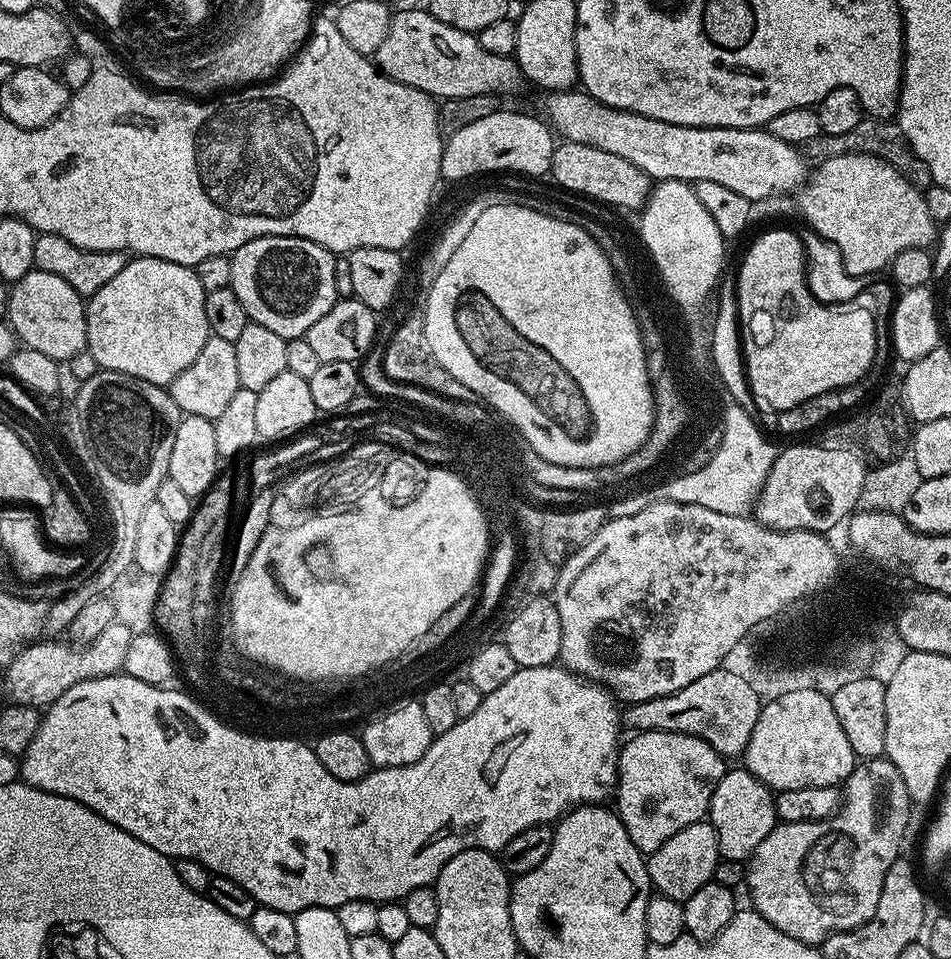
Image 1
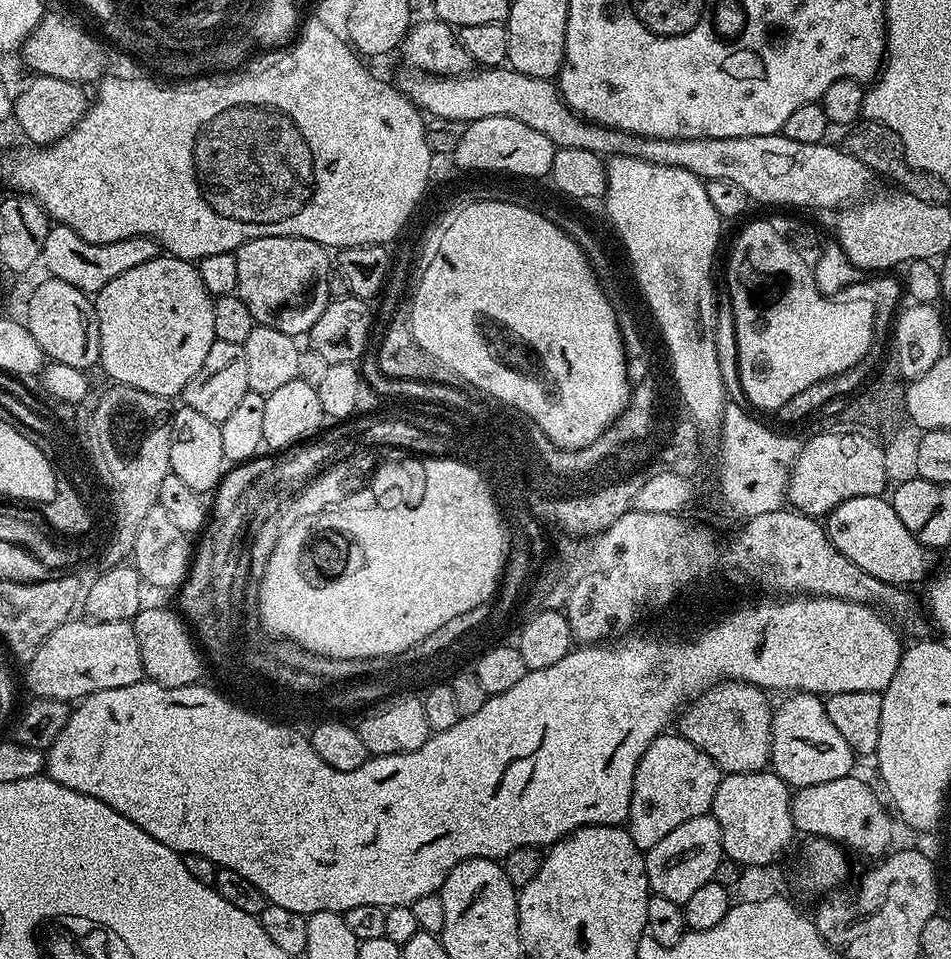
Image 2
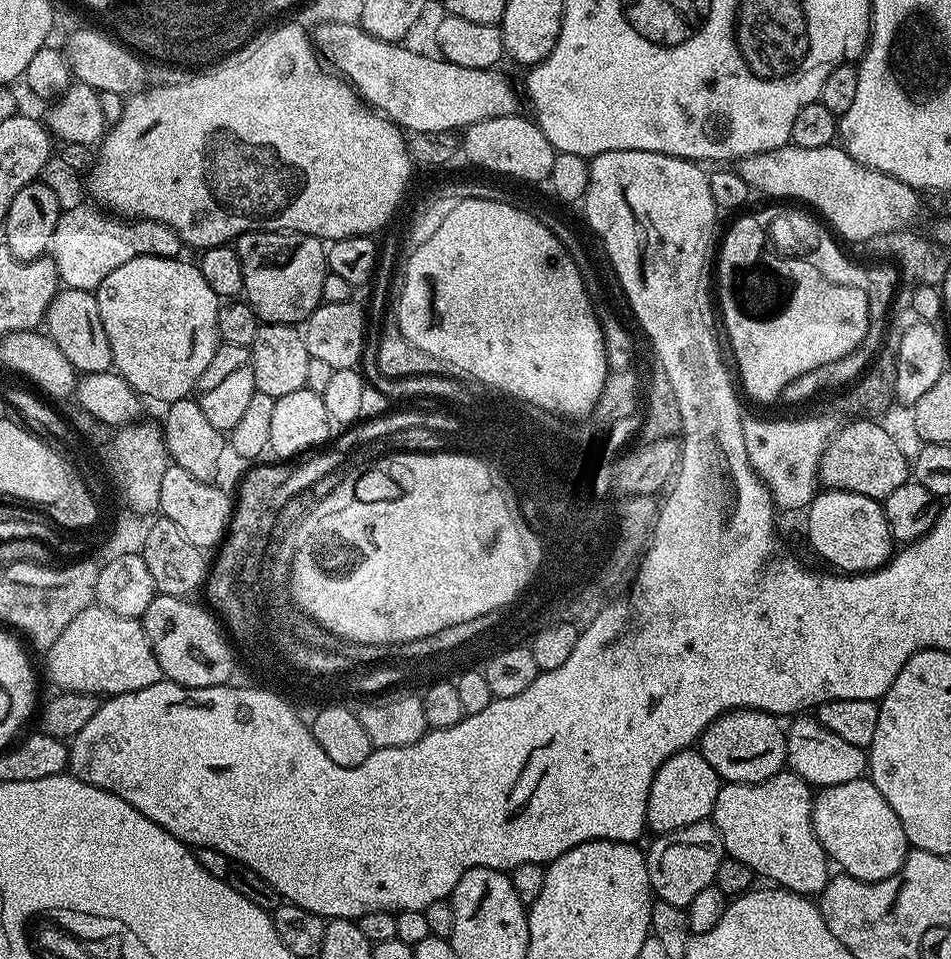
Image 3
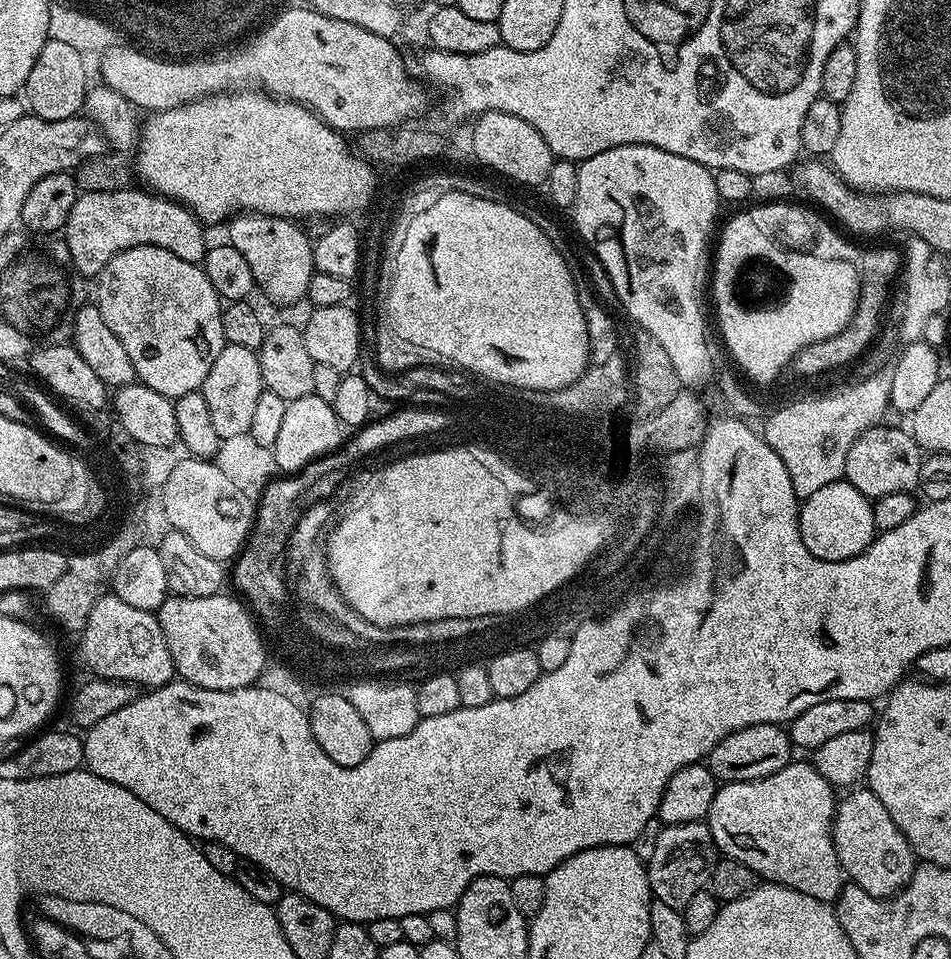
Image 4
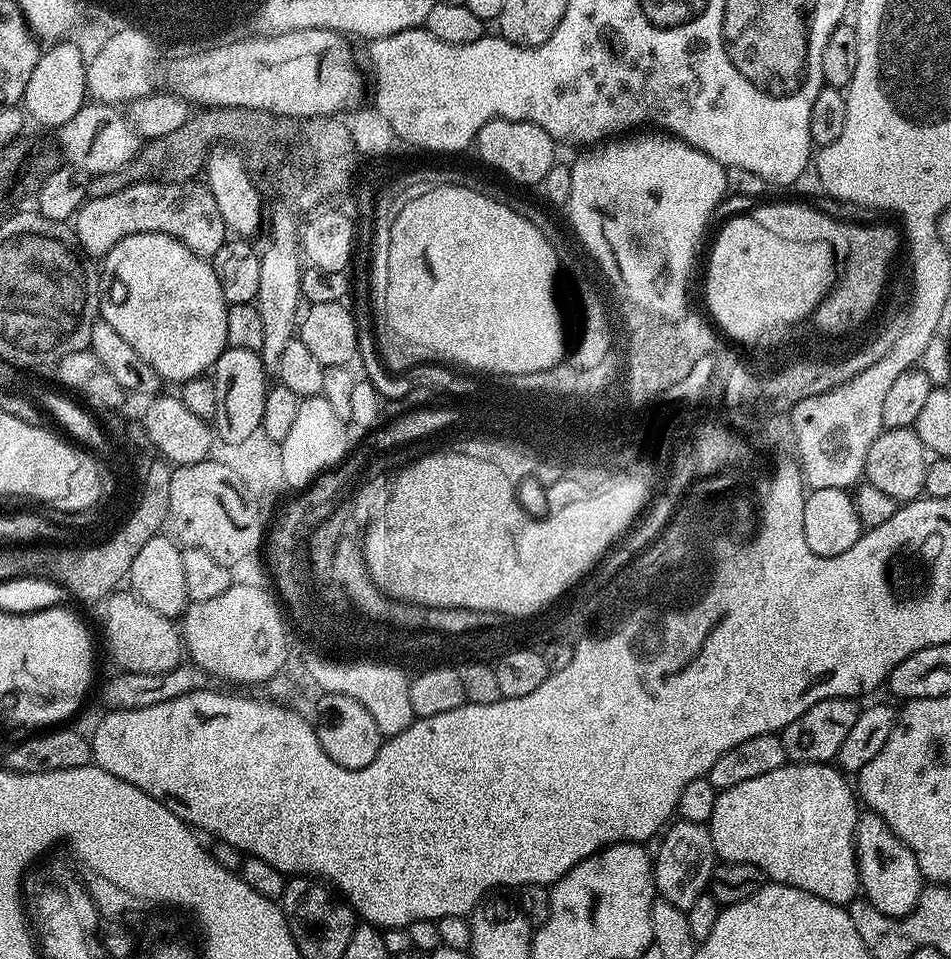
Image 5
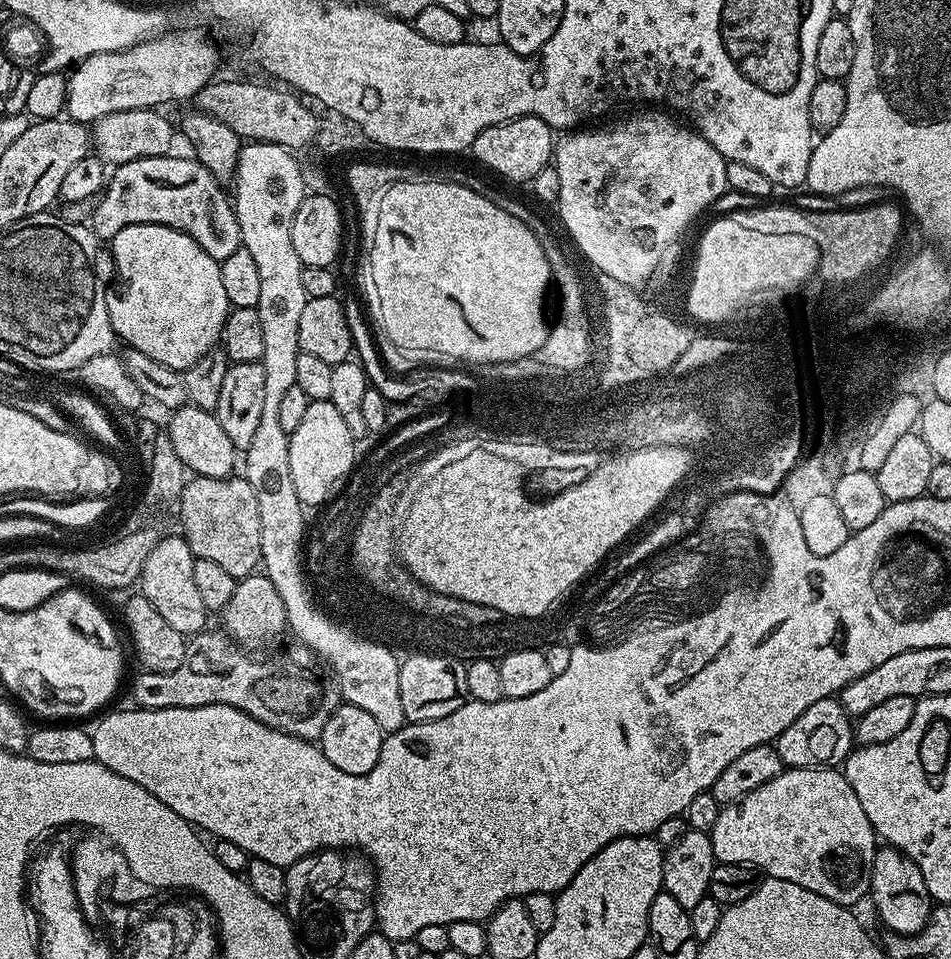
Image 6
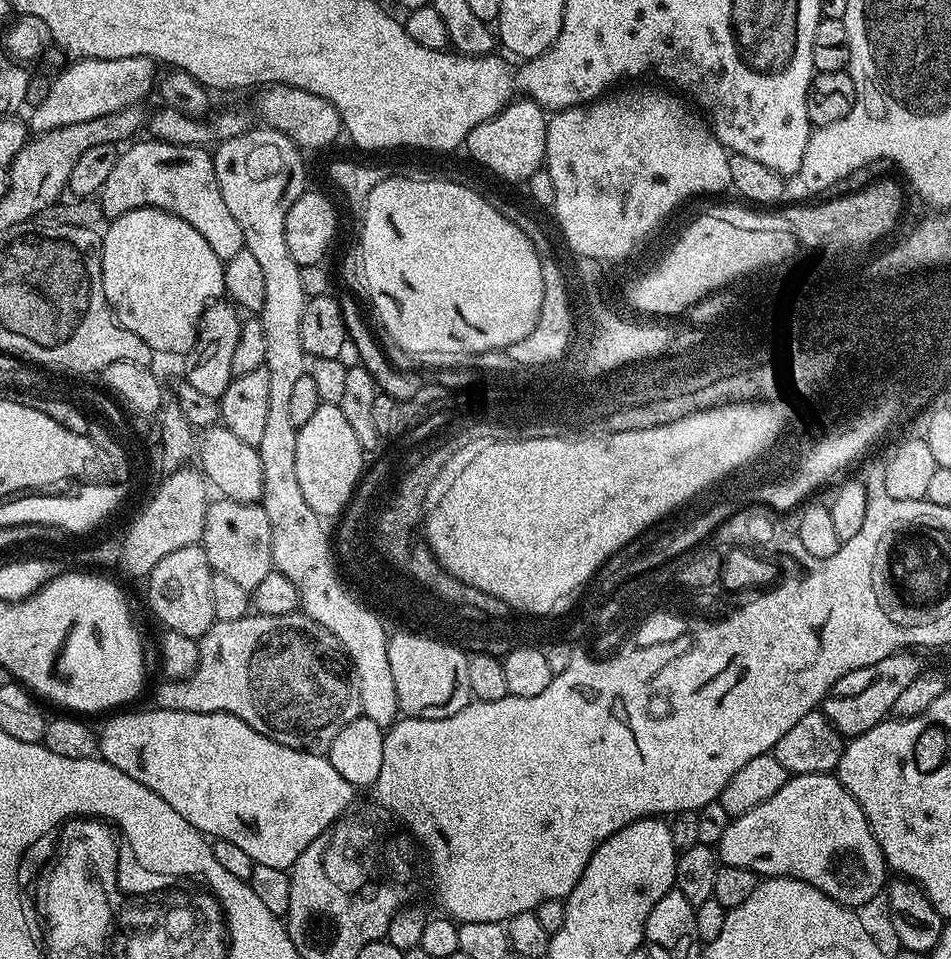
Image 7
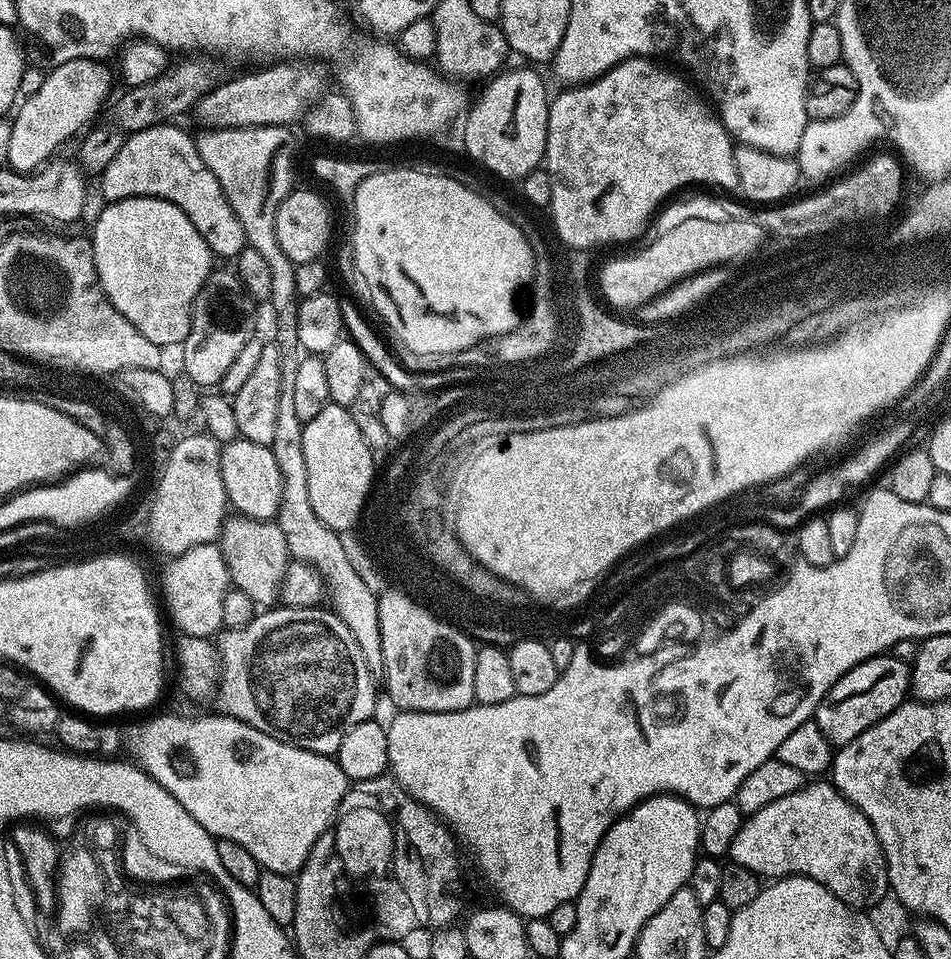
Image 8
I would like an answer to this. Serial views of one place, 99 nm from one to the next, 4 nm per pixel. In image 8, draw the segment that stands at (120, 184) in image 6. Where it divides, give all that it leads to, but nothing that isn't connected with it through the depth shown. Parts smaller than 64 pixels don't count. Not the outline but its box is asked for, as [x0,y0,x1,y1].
[99,122,248,257]

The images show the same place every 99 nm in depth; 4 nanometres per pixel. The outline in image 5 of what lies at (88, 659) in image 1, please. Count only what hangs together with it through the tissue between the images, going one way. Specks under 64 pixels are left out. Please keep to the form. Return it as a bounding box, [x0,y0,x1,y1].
[103,590,182,674]

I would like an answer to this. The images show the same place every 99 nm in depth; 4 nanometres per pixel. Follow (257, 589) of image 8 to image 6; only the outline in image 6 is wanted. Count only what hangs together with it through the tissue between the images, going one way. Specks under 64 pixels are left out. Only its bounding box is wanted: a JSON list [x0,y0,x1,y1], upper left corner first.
[178,476,261,580]

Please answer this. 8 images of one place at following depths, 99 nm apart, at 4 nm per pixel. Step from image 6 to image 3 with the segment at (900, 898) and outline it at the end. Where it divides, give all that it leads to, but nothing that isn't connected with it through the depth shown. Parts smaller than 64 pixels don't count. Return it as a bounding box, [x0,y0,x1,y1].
[812,778,910,884]

